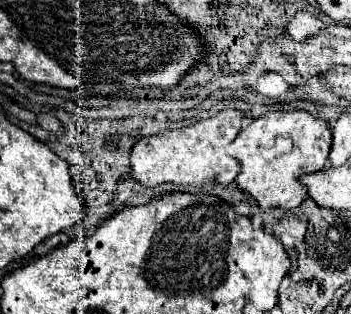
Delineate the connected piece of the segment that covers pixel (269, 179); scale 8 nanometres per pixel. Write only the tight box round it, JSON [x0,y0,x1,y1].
[225,111,333,209]

